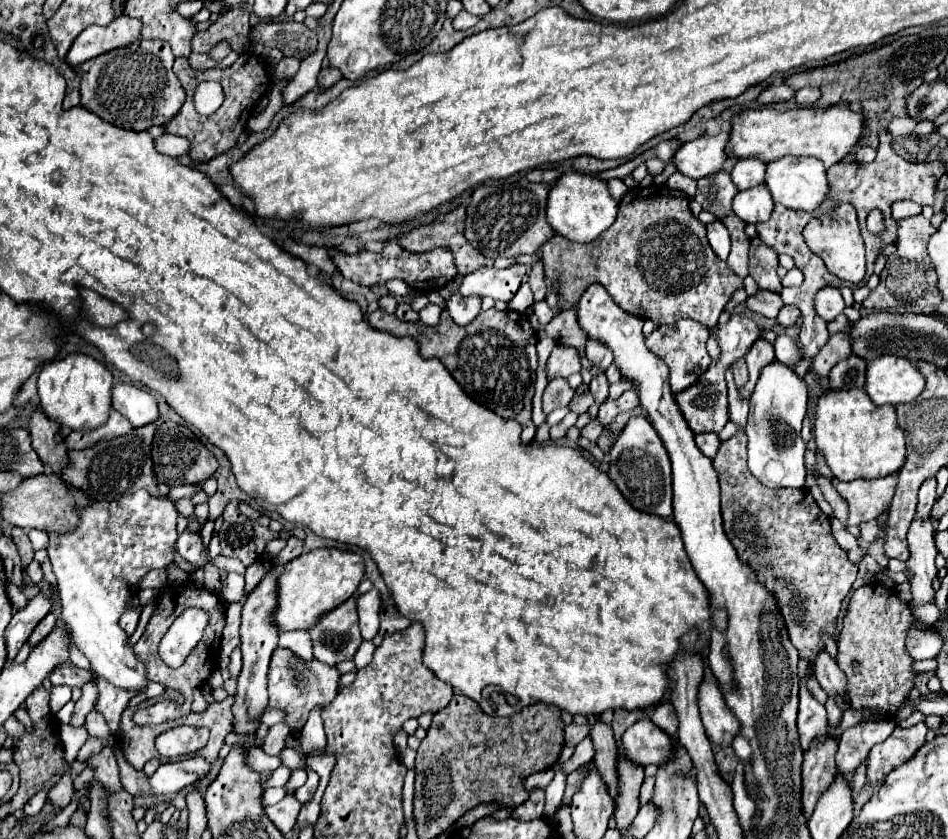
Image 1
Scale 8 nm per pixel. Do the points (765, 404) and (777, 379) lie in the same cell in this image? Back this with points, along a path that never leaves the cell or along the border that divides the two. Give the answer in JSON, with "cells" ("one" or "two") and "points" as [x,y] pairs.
{"cells":"one","points":[[767,392]]}

